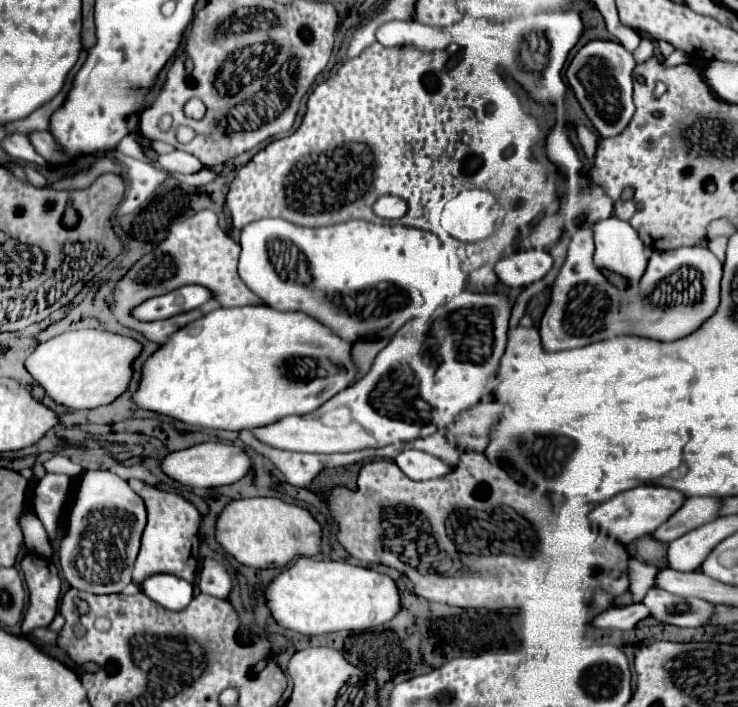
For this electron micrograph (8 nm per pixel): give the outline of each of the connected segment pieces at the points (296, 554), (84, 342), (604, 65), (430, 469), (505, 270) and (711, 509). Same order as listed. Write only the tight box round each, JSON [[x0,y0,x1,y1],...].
[[215,499,321,569],[25,329,141,409],[567,41,635,137],[395,449,451,481],[495,251,553,288],[651,497,719,543]]

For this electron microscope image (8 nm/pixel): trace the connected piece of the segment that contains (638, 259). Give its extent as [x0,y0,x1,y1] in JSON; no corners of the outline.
[591,217,653,281]

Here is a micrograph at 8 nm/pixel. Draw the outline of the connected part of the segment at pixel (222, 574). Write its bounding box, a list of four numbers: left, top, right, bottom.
[199,559,233,599]

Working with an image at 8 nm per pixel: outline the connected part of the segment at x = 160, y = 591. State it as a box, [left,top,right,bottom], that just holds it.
[141,575,193,611]

